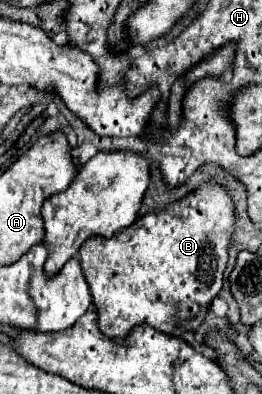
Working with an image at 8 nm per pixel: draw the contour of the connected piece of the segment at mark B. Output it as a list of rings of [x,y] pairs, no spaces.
[[[210,182],[206,184],[204,188],[196,190],[194,196],[188,194],[186,198],[174,202],[174,204],[168,204],[166,208],[162,210],[154,210],[142,218],[138,218],[134,224],[130,224],[128,228],[120,230],[116,236],[112,238],[100,238],[100,236],[94,236],[90,240],[84,242],[84,246],[80,248],[80,266],[82,266],[82,272],[84,272],[84,278],[90,286],[90,294],[92,294],[92,302],[94,302],[94,308],[96,308],[96,314],[98,314],[98,328],[100,332],[104,332],[104,336],[108,338],[126,338],[128,332],[136,326],[136,324],[148,324],[152,328],[156,328],[158,332],[164,332],[164,334],[174,334],[174,336],[182,336],[184,332],[194,332],[198,330],[198,326],[204,322],[206,318],[206,312],[208,312],[208,306],[210,302],[218,296],[218,292],[222,290],[222,274],[224,274],[224,268],[226,268],[226,262],[228,262],[228,246],[230,246],[230,236],[234,234],[234,222],[236,222],[236,216],[234,216],[234,206],[232,206],[232,200],[228,196],[228,190],[216,182]]]

